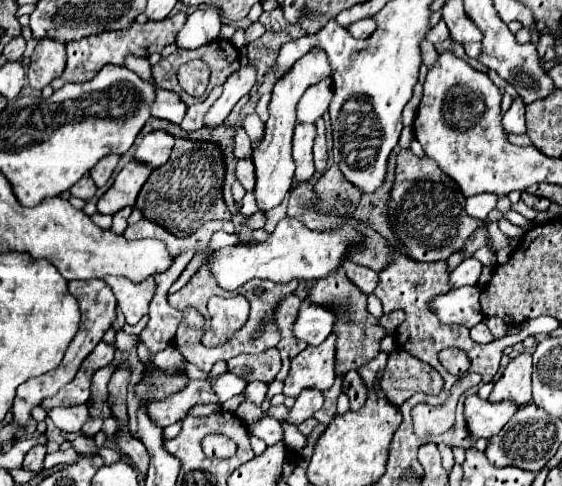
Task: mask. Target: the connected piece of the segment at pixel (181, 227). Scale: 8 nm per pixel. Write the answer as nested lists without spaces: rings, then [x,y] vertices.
[[[176,138],[176,144],[178,144],[178,164],[174,164],[172,152],[170,160],[162,168],[152,170],[150,178],[146,180],[138,194],[136,200],[138,209],[133,209],[127,220],[128,224],[135,224],[144,216],[146,220],[166,228],[176,236],[188,236],[208,220],[232,220],[232,214],[222,198],[222,166],[226,174],[222,148],[216,142],[190,138]]]

